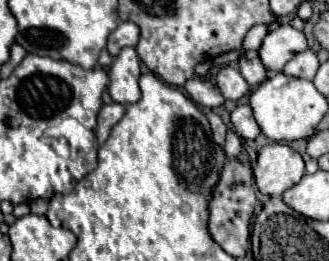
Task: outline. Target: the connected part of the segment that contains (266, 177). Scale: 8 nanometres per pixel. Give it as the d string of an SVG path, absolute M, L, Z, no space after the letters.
M267 144L261 148L257 164L253 168L255 182L265 196L283 196L305 174L303 158L287 144Z

